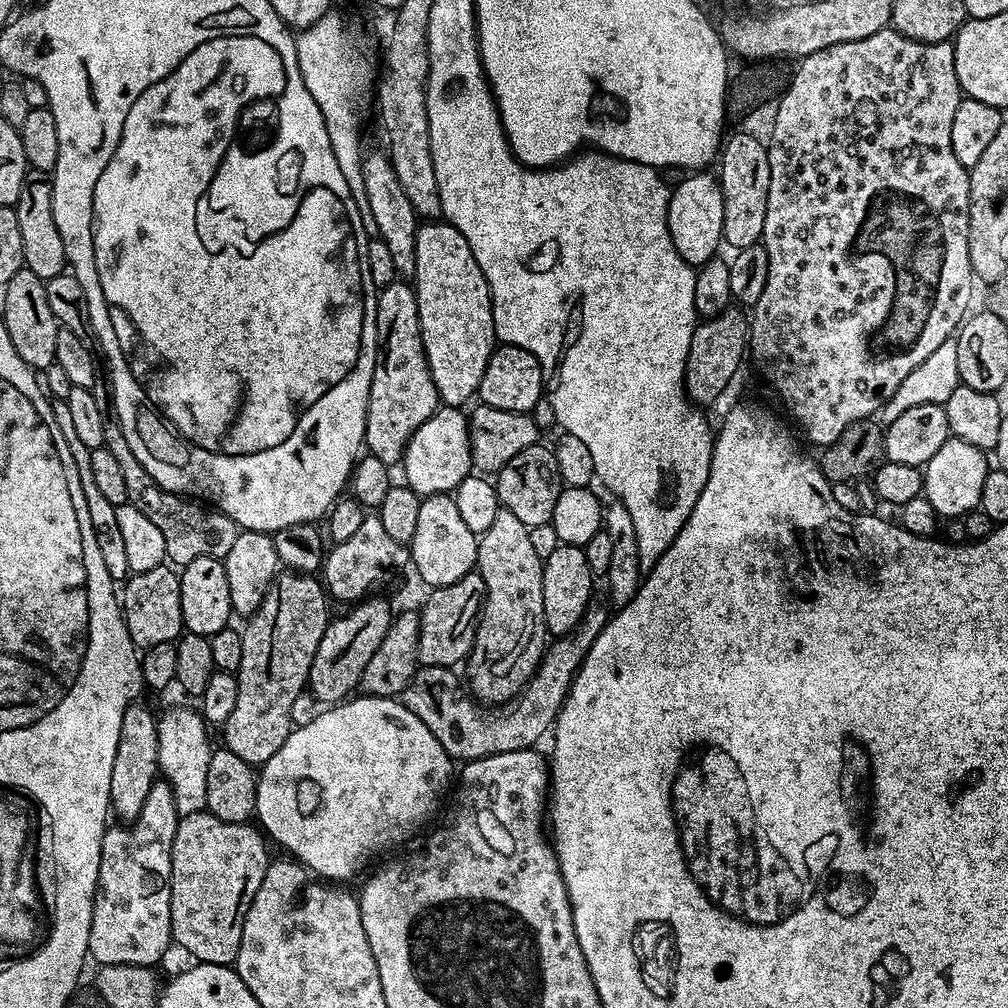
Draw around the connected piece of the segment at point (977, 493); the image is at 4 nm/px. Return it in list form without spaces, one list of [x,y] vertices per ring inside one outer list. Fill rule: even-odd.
[[[949,438],[942,443],[938,452],[923,465],[922,494],[934,506],[934,510],[945,517],[967,517],[967,512],[976,512],[982,498],[982,482],[986,482],[986,474],[990,470],[990,460],[986,457],[985,449],[970,446],[970,442],[962,442]]]

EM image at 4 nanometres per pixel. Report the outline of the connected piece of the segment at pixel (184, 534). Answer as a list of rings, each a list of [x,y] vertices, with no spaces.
[[[114,456],[118,466],[122,466],[122,475],[126,477],[126,494],[128,503],[133,504],[158,530],[162,530],[162,539],[166,541],[166,554],[173,565],[183,566],[194,562],[194,558],[214,558],[223,560],[226,554],[234,547],[234,538],[237,534],[236,523],[225,512],[212,506],[205,506],[192,498],[175,496],[172,492],[162,490],[150,474],[138,462],[138,458],[132,459],[132,464],[124,464],[120,456]]]

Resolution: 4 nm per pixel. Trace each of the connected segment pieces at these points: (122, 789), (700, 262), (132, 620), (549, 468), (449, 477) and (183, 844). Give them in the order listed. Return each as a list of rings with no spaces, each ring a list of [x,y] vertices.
[[[128,702],[126,712],[122,714],[122,730],[118,730],[118,751],[114,753],[114,771],[110,774],[110,812],[120,822],[134,821],[138,814],[142,814],[150,786],[154,786],[161,775],[158,716],[140,703]]]
[[[696,170],[671,189],[668,198],[668,229],[674,250],[693,266],[703,266],[717,255],[724,239],[724,199],[719,179],[711,171]]]
[[[167,563],[154,570],[129,575],[122,588],[122,611],[128,633],[137,649],[143,650],[159,644],[170,644],[180,639],[185,631],[182,618],[182,590],[179,575]]]
[[[538,442],[534,446],[526,446],[526,450],[510,458],[510,462],[506,462],[506,466],[495,473],[494,483],[501,508],[510,510],[510,514],[516,515],[528,529],[552,523],[554,505],[558,503],[562,481],[558,458],[549,445],[547,448],[544,442]]]
[[[441,406],[410,438],[404,451],[403,483],[413,488],[422,498],[437,494],[452,494],[473,471],[468,416],[459,407]]]
[[[207,810],[180,817],[172,847],[172,939],[177,945],[180,943],[190,955],[196,956],[192,958],[197,961],[231,965],[240,949],[244,919],[262,886],[270,863],[268,852],[264,849],[265,837],[251,826],[248,822],[231,824],[220,821]]]

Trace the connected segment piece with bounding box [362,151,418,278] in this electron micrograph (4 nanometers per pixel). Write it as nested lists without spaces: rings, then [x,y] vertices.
[[[383,151],[380,152],[372,152],[369,156],[367,153],[362,160],[362,182],[366,190],[366,202],[370,206],[370,214],[374,214],[375,235],[382,242],[386,242],[386,247],[390,249],[390,255],[394,258],[394,266],[397,273],[401,277],[412,278],[416,274],[414,246],[416,245],[418,217],[414,206],[410,206],[410,198],[406,198],[406,194],[402,190],[402,185],[398,183],[398,174],[394,174],[391,159]]]

